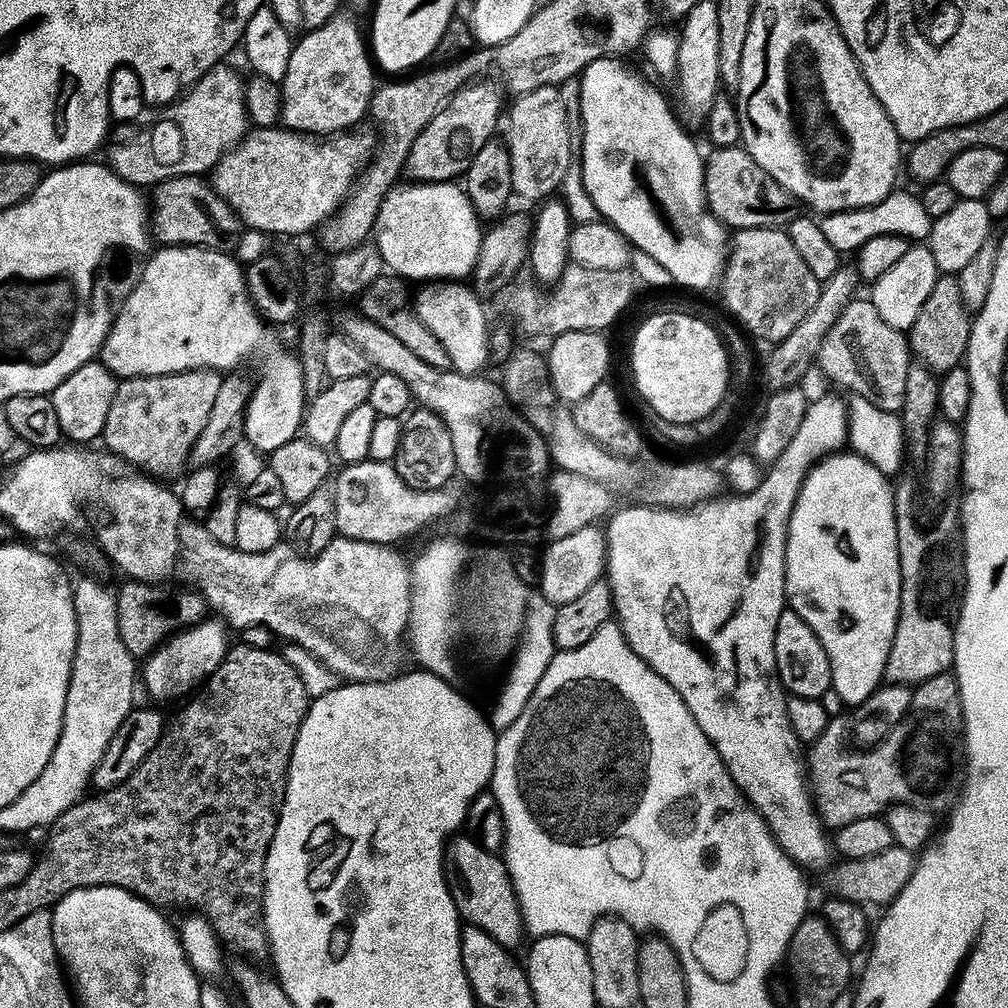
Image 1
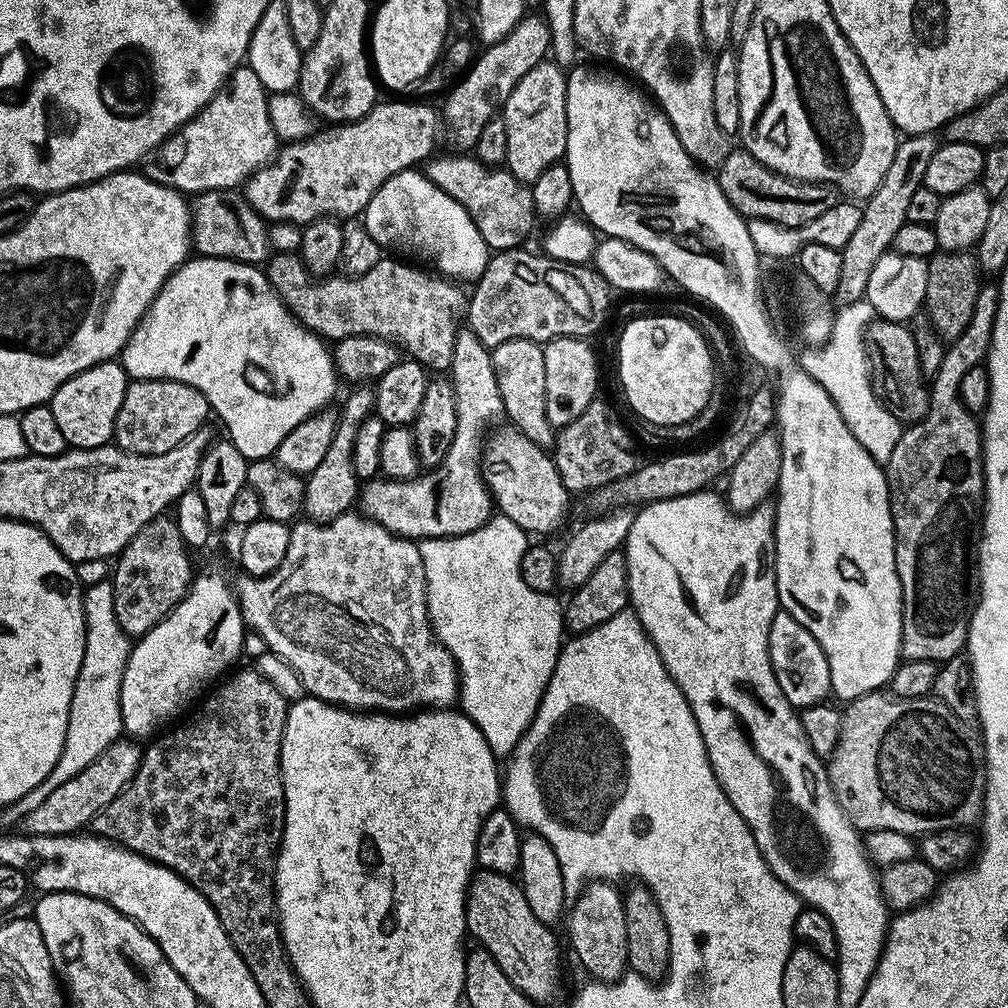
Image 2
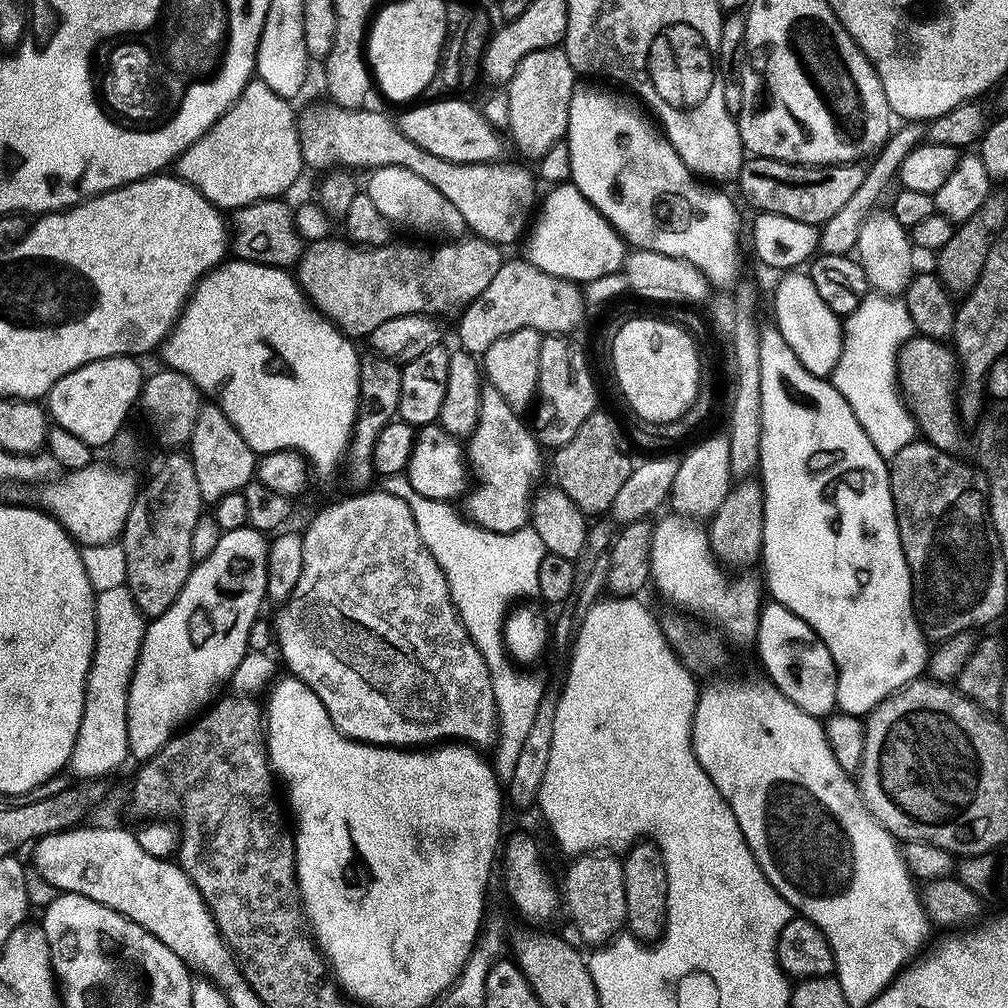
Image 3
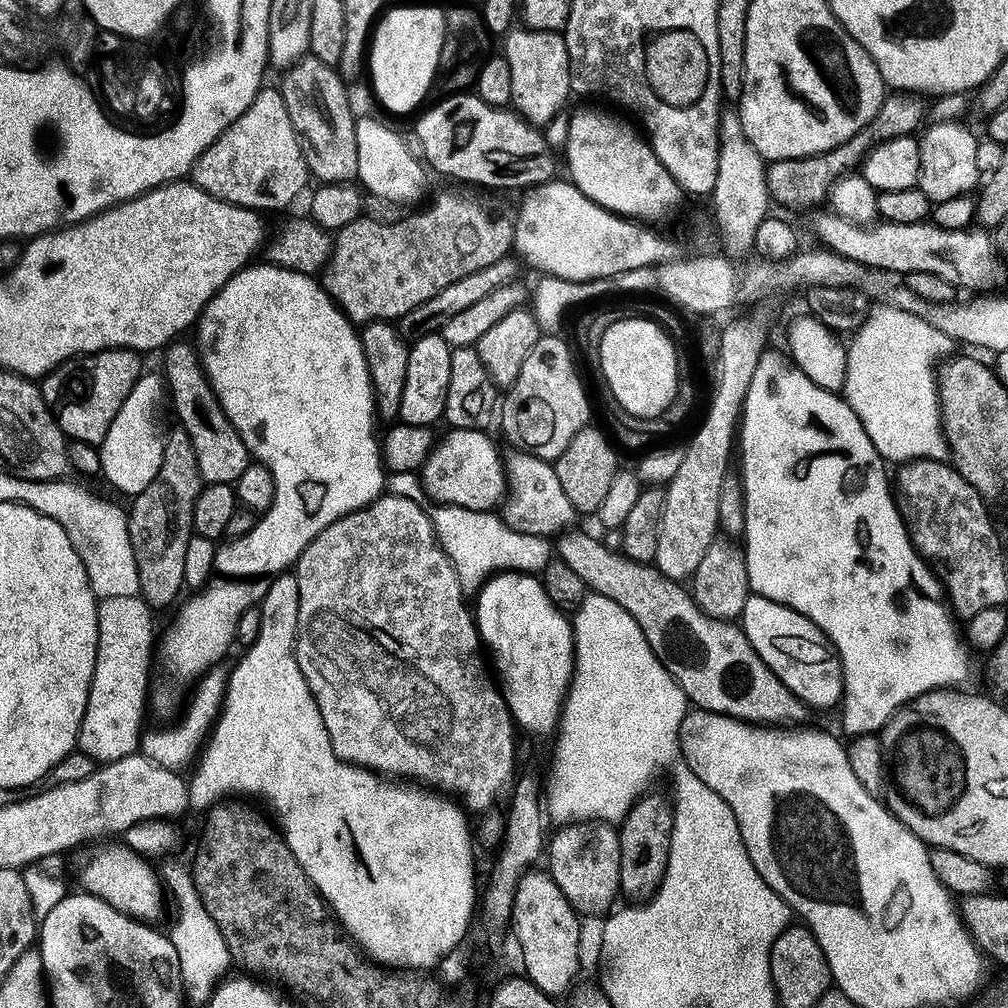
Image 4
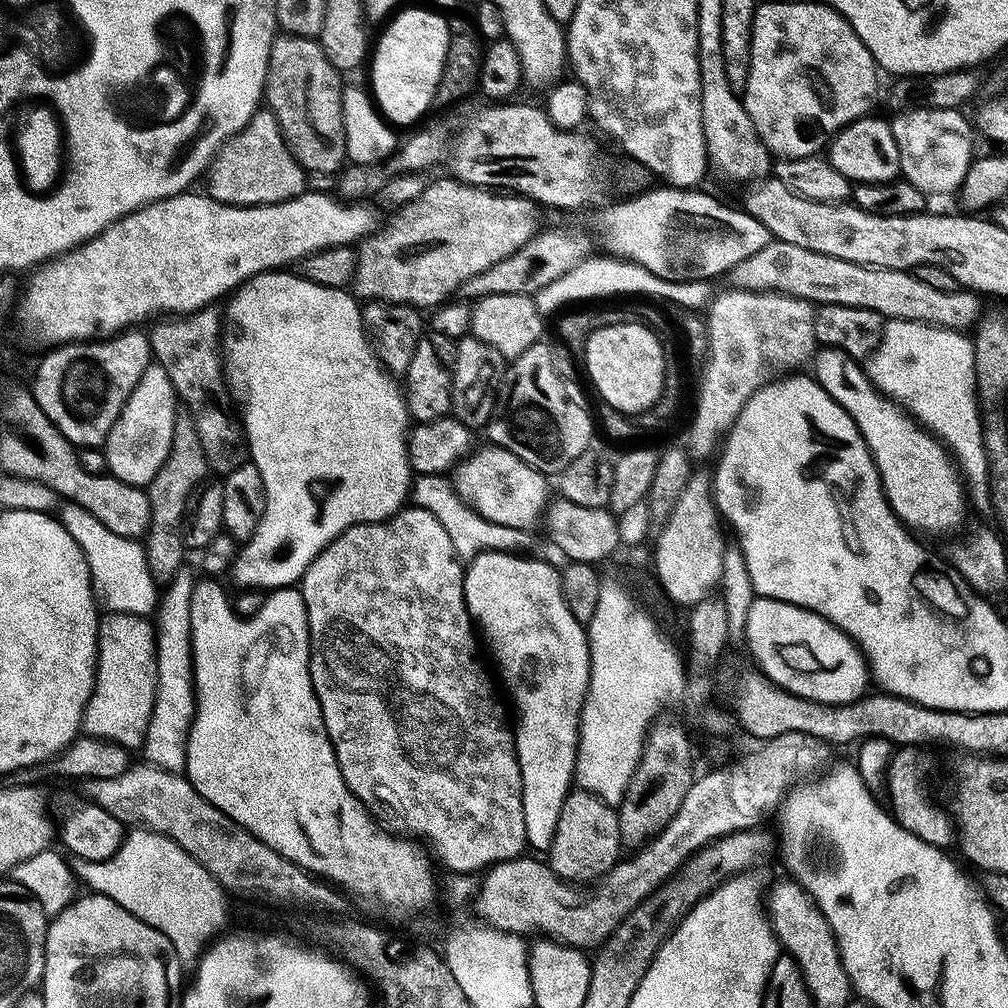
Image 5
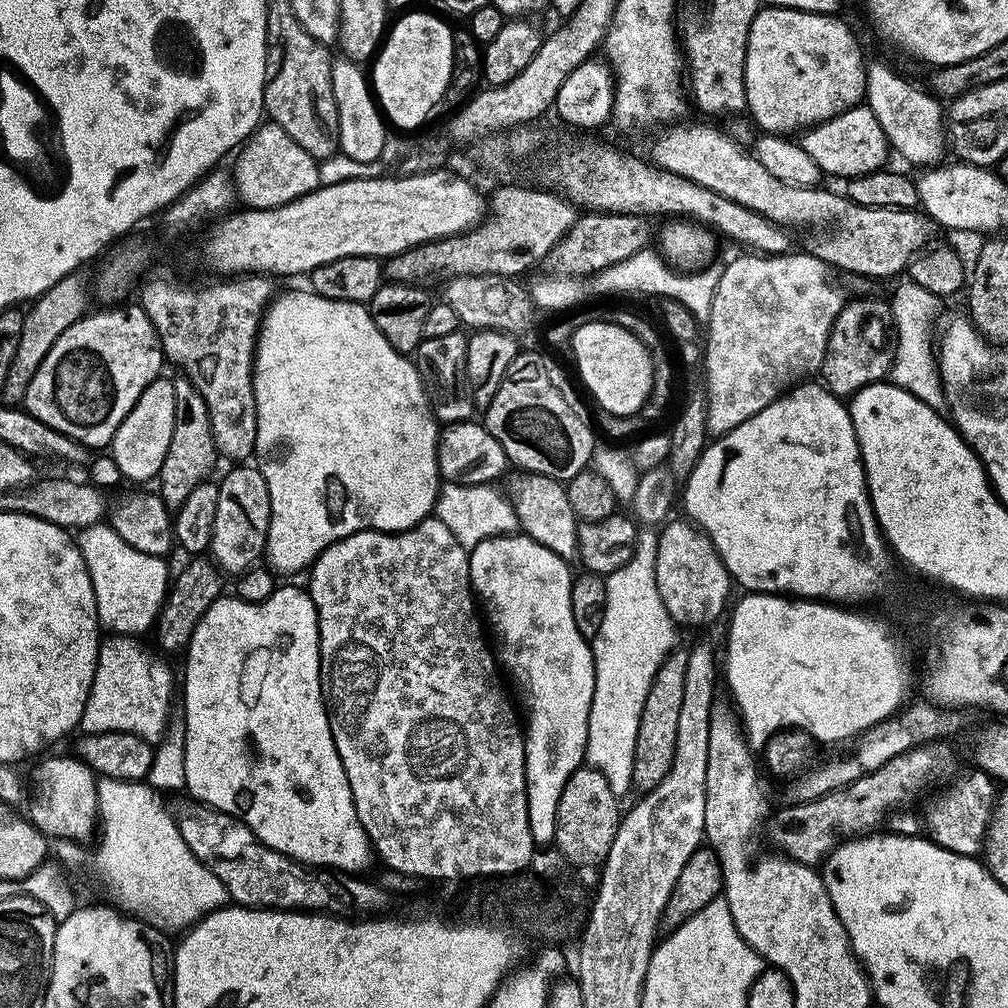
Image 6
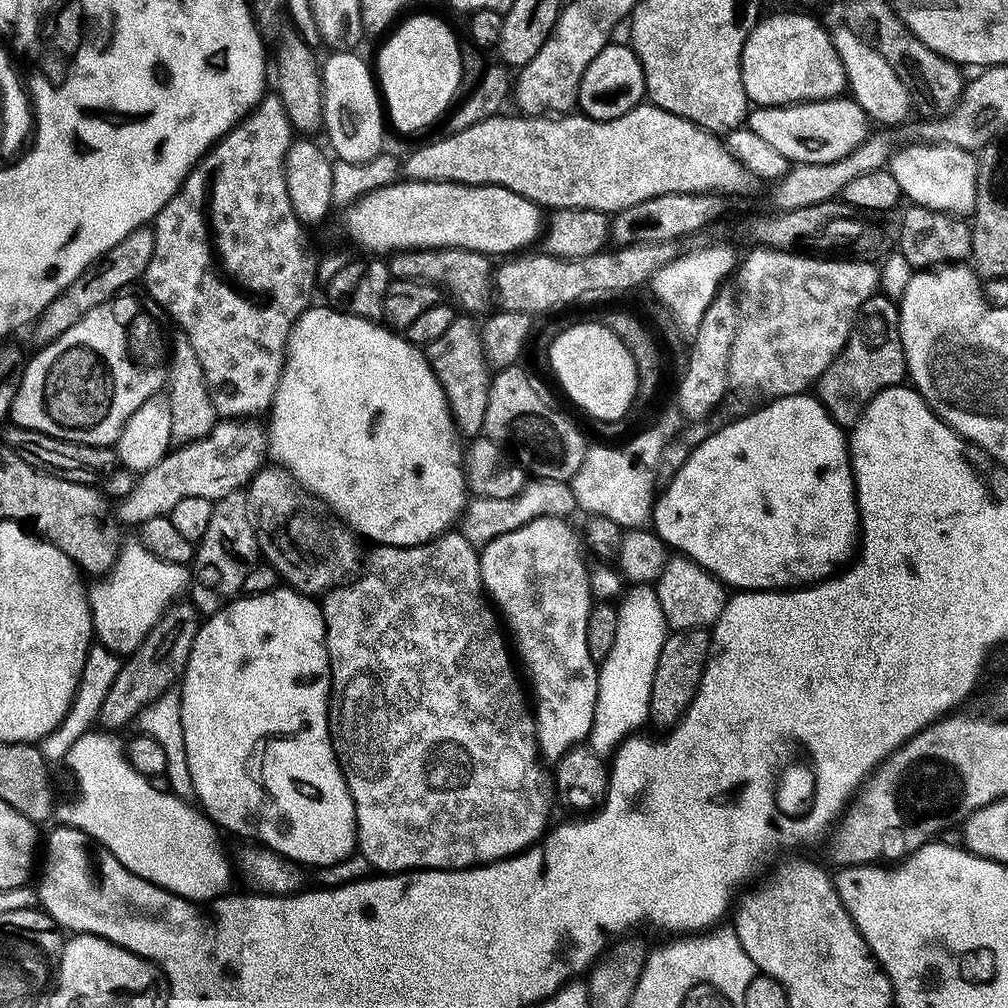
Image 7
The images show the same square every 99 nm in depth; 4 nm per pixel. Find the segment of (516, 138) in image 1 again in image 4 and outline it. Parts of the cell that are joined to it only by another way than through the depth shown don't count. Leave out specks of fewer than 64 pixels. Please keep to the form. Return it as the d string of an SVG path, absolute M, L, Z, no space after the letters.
M514 26L503 37L502 43L505 48L502 55L510 62L510 79L514 81L511 107L529 124L545 126L565 111L564 103L572 92L568 51L563 35L527 26Z

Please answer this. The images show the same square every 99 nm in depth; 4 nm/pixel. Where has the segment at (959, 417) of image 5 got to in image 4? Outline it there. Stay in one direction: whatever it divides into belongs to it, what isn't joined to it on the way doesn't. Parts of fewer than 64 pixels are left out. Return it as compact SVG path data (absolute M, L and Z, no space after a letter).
M881 303L876 307L869 311L864 324L856 329L851 337L852 344L850 340L847 345L848 361L842 395L854 414L858 414L866 434L870 434L870 442L874 442L874 450L878 450L885 462L935 460L941 455L940 451L945 451L946 441L940 419L940 393L933 368L937 362L953 355L954 341L942 334L942 330L934 330L934 326L922 318L906 314L906 310L898 310L893 304Z

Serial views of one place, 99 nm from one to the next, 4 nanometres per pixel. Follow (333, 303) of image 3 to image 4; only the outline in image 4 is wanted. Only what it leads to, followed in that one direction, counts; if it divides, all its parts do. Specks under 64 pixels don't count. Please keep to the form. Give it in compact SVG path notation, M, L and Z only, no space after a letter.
M440 192L429 208L413 216L405 214L389 224L361 214L335 233L332 253L322 273L322 287L353 325L365 326L372 321L396 322L451 283L507 257L514 248L513 227L509 217L507 220L504 216L495 216L486 205L460 192Z

